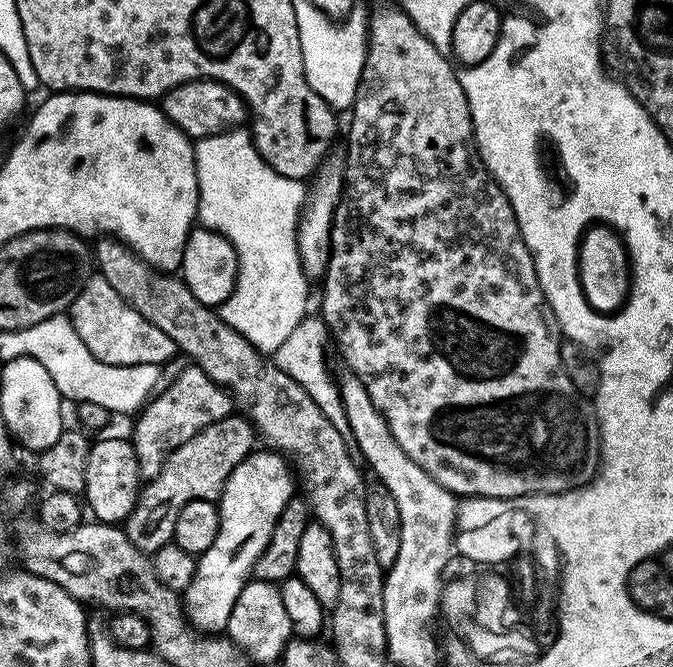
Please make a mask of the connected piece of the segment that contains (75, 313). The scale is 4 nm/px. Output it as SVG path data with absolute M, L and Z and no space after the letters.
M99 272L88 277L86 286L71 304L68 315L90 354L104 364L128 366L152 363L162 366L174 354L177 355L174 340L129 306Z

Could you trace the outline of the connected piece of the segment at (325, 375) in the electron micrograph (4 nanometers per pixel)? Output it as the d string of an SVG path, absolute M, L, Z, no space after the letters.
M305 315L304 320L298 322L298 326L294 326L294 331L286 337L286 342L282 342L282 346L278 346L274 359L283 372L290 374L290 378L294 378L294 382L298 382L298 386L302 386L302 390L306 390L306 394L310 394L310 398L314 398L318 410L322 410L322 414L326 414L326 418L330 418L332 425L338 426L338 434L348 438L351 437L352 431L350 422L346 418L346 410L342 406L340 386L334 376L332 380L332 372L328 369L330 333L323 319L319 315L312 315Z

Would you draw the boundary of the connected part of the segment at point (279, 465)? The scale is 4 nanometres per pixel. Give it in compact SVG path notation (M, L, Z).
M275 450L260 451L253 451L252 455L247 456L242 463L234 466L218 501L220 510L218 538L214 538L210 550L203 552L197 559L196 576L182 594L184 611L188 614L189 625L197 632L220 634L227 629L230 610L234 610L234 602L238 602L238 594L242 594L245 584L252 576L252 568L258 562L262 550L266 550L286 502L294 499L294 492L292 492L294 472L289 461Z

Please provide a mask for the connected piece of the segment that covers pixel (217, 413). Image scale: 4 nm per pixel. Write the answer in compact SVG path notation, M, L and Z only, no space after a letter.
M187 366L176 376L176 381L169 388L161 387L148 400L135 417L136 425L132 428L130 439L140 467L140 475L145 481L156 477L166 458L182 442L194 438L206 426L226 418L233 411L234 401L225 389L206 375L202 369Z

